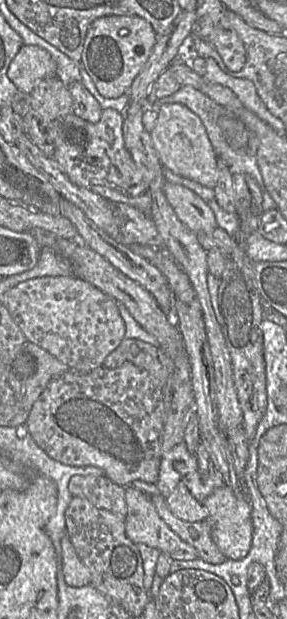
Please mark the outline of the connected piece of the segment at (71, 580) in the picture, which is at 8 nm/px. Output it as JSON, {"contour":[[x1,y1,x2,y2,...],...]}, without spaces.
{"contour":[[68,534,60,538,60,571,69,586,91,584,90,571,76,552]]}

